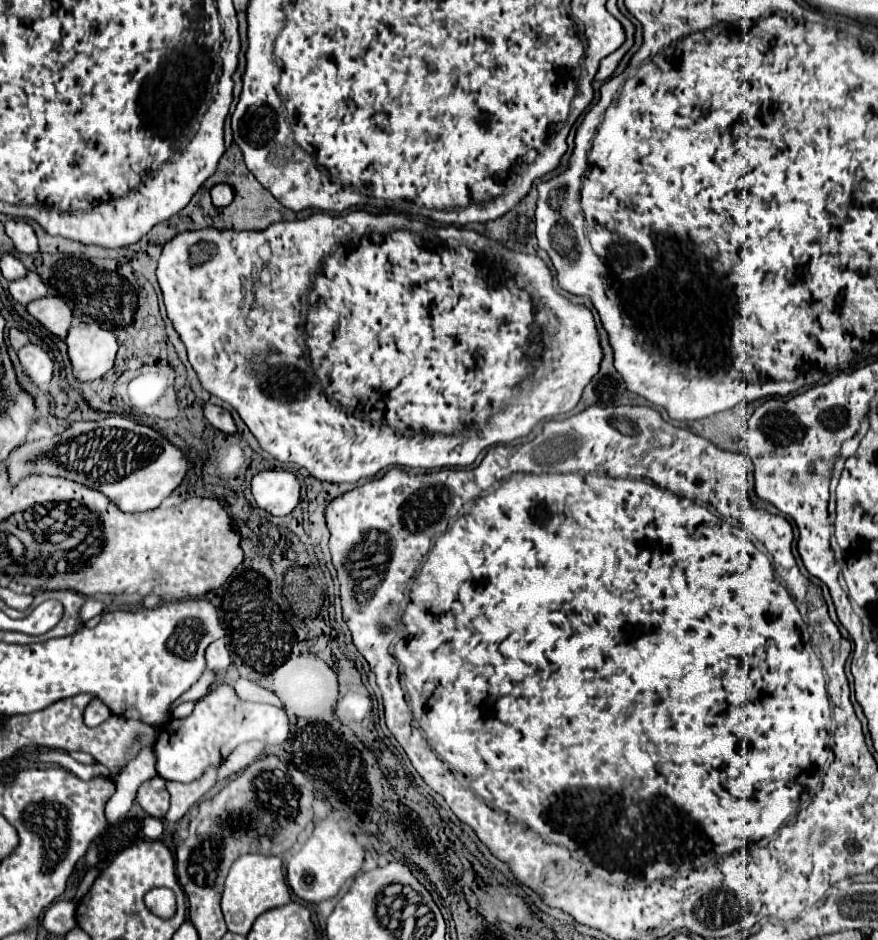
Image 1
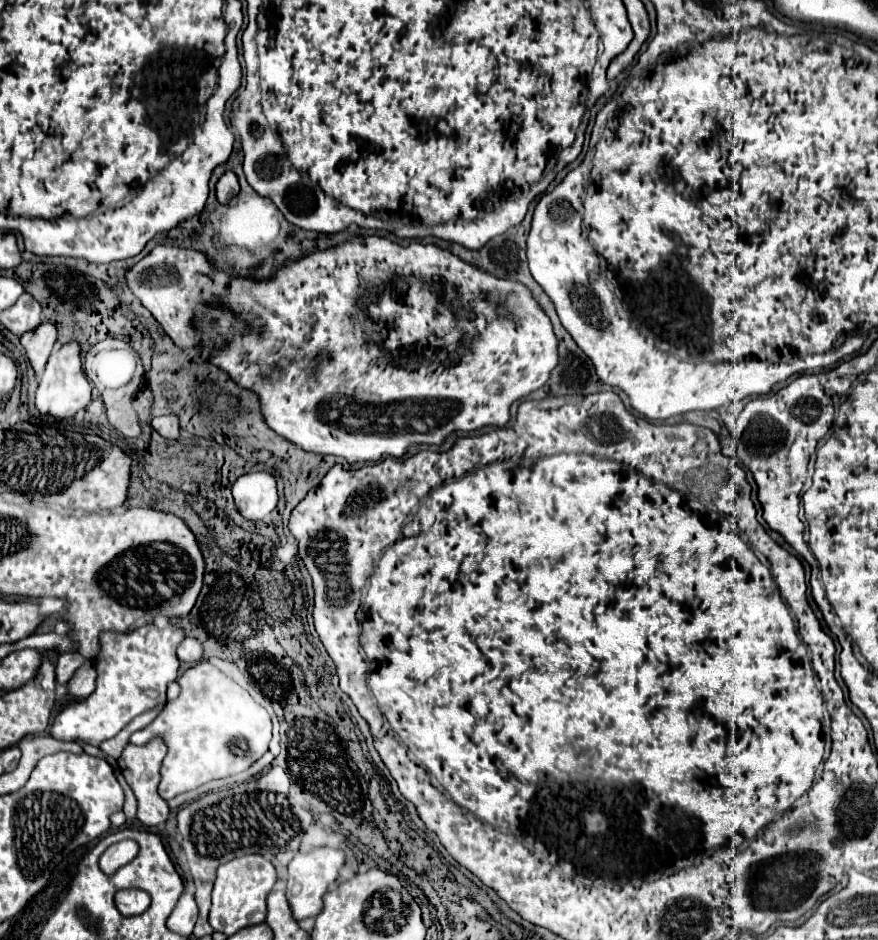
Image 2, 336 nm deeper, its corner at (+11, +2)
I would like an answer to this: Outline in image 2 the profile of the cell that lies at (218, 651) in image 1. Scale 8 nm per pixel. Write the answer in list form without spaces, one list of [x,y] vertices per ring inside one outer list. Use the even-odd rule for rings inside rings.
[[[184,638],[182,644],[178,646],[178,658],[182,662],[190,662],[190,664],[200,662],[202,660],[202,652],[204,652],[204,648],[196,638]]]

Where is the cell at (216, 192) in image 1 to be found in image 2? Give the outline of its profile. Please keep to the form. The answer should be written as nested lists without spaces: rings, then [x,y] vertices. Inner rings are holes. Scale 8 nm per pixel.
[[[224,172],[216,182],[216,198],[220,204],[228,204],[238,194],[238,178],[234,172]]]

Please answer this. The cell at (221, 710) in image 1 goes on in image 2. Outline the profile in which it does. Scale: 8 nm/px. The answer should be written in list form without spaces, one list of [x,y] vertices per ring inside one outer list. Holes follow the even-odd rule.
[[[202,660],[188,668],[178,678],[178,684],[182,688],[180,696],[168,702],[154,722],[130,738],[132,744],[162,738],[168,746],[168,754],[162,760],[162,782],[158,786],[158,794],[164,800],[196,790],[210,780],[244,772],[268,750],[272,738],[270,714],[210,662]]]

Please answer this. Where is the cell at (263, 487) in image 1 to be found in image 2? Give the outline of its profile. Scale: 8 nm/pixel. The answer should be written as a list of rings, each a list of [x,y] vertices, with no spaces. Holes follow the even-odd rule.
[[[268,472],[244,474],[234,482],[232,496],[244,518],[264,520],[278,504],[276,478]]]

